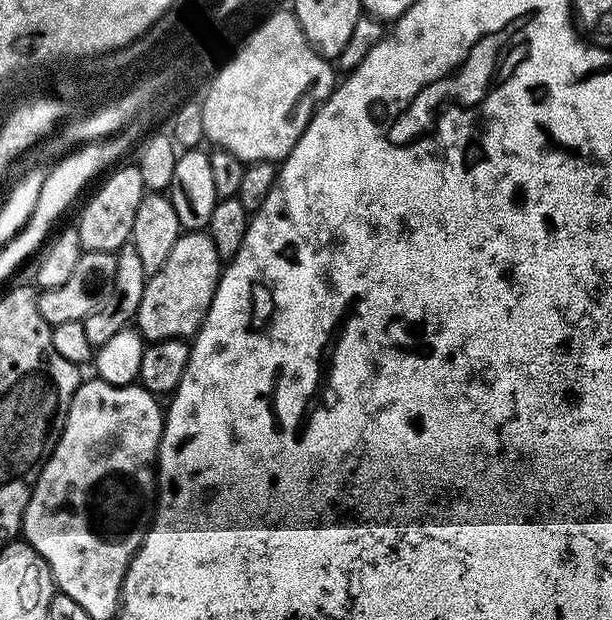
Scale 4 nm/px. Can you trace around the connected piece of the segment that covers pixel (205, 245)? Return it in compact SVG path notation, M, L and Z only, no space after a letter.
M206 230L183 231L173 245L165 265L148 278L145 293L141 293L141 305L137 305L133 323L147 343L190 340L201 329L209 313L209 305L215 296L221 274L221 260L217 245L213 245Z

